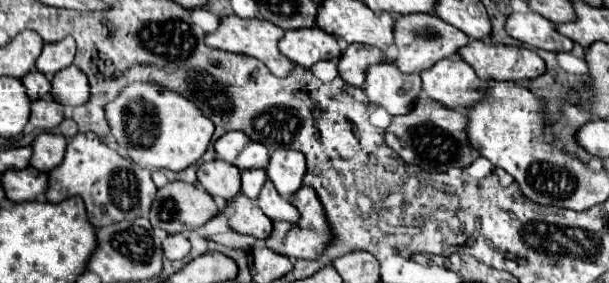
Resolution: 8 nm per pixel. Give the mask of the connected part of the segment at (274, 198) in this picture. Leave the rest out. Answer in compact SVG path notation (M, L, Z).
M266 181L264 189L258 197L258 207L262 207L264 215L268 215L274 221L288 221L294 225L296 225L296 221L300 221L300 211L294 205L290 205L290 201L280 197L280 193L272 185L272 181Z

